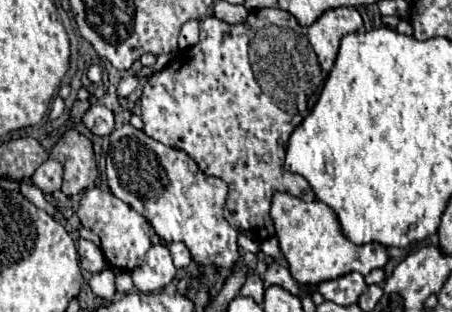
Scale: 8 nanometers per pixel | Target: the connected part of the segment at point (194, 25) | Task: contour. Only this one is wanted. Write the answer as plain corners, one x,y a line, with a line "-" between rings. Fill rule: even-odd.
190,20
182,26
182,32
180,32
180,38
178,38
178,48
184,50
184,48
190,48
198,42
198,20

